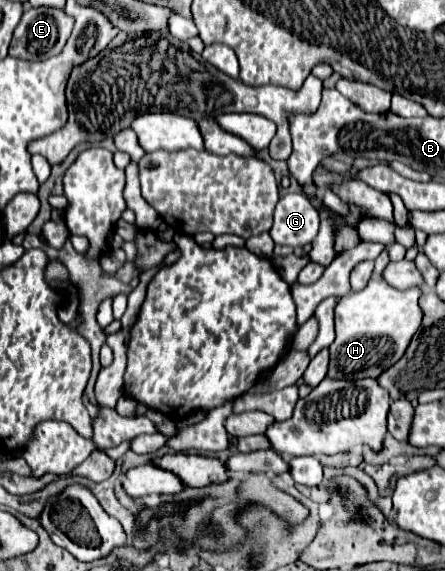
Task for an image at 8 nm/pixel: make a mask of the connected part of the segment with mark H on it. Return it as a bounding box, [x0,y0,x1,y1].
[329,280,423,380]

